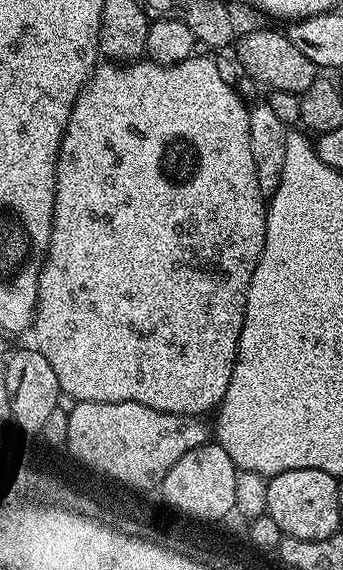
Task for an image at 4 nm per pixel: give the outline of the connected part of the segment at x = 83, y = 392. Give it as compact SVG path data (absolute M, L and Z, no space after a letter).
M193 54L185 62L176 64L155 64L146 58L138 62L103 62L91 74L91 79L81 90L73 110L69 114L69 122L65 126L63 141L59 147L59 161L55 171L55 205L53 206L53 226L51 241L47 251L47 259L39 269L39 301L35 307L34 347L45 354L49 366L53 366L53 374L57 374L59 391L64 397L72 396L72 401L92 400L93 402L137 402L141 406L149 406L153 410L161 410L169 414L202 417L203 412L218 409L225 398L225 390L229 386L229 378L233 374L235 359L239 353L239 339L245 318L245 306L249 294L249 282L253 282L253 270L257 270L257 262L261 258L261 250L265 246L265 230L267 229L267 206L261 186L257 186L257 166L253 162L253 153L249 151L249 108L243 105L235 88L223 77L223 72L207 56Z

